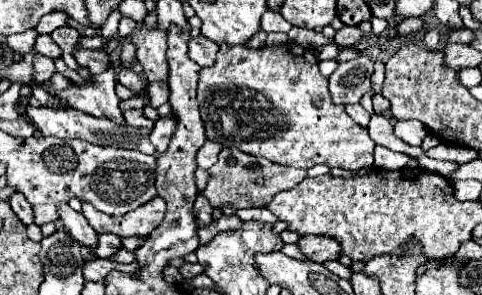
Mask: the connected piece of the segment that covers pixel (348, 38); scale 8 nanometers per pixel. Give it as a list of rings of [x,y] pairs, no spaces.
[[[345,26],[345,28],[341,28],[341,30],[337,30],[337,34],[335,34],[335,44],[339,44],[339,46],[343,46],[343,48],[347,48],[347,46],[355,46],[359,40],[361,40],[361,30],[357,28],[357,26]]]

